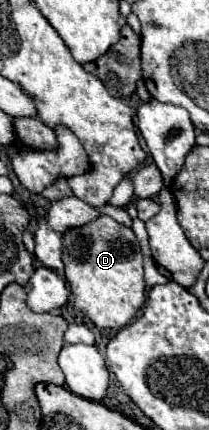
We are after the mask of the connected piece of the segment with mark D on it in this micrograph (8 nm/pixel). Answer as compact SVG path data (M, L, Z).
M99 215L87 225L73 227L63 235L63 263L65 263L65 279L73 293L73 305L97 327L119 329L131 323L139 315L145 303L145 279L143 279L143 255L133 229L117 223L107 215Z

